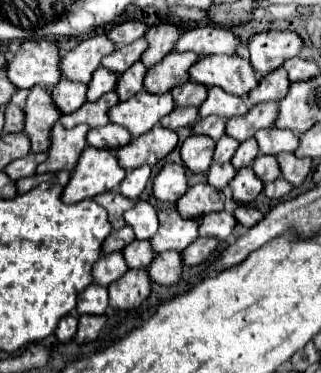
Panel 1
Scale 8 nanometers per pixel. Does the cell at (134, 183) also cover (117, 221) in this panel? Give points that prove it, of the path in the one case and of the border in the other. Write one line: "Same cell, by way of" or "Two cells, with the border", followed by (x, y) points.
Two cells, with the border (118, 189), (118, 191), (123, 196), (125, 196), (125, 198), (137, 200)

